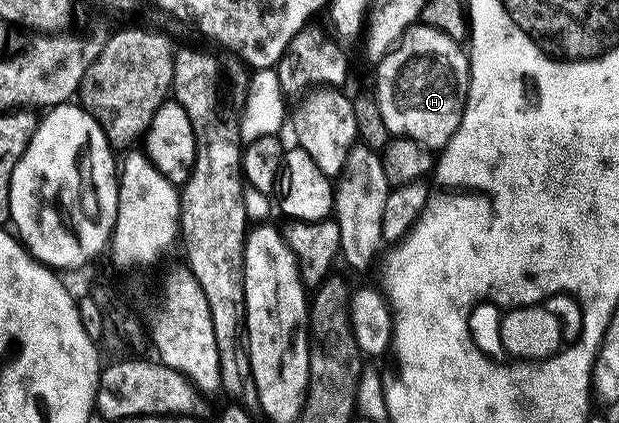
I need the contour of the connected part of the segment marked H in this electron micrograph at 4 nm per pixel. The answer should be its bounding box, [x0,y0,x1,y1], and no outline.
[375,24,469,152]

